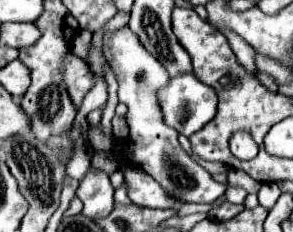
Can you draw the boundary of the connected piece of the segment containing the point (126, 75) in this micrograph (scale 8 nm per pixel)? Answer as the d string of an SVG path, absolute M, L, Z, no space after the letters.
M122 27L104 37L104 57L116 73L118 97L128 105L125 120L128 125L126 147L130 151L128 163L140 167L150 177L154 177L160 187L174 199L182 203L214 203L224 195L224 185L218 183L204 167L200 167L178 143L178 131L164 123L164 113L158 103L158 91L170 81L166 69L156 61L138 41L138 37Z

